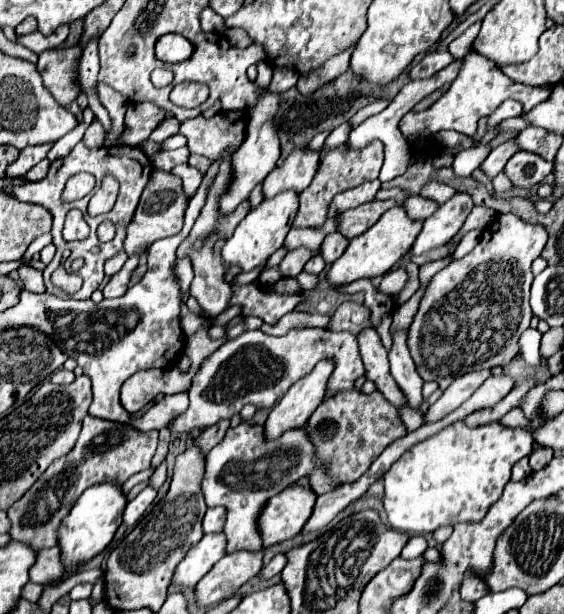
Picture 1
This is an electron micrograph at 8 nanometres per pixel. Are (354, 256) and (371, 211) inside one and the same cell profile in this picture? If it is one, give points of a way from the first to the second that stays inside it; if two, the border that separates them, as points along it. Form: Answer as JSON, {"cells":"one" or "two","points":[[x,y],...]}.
{"cells":"two","points":[[350,241],[374,226],[382,217],[382,214],[393,208],[399,201]]}

